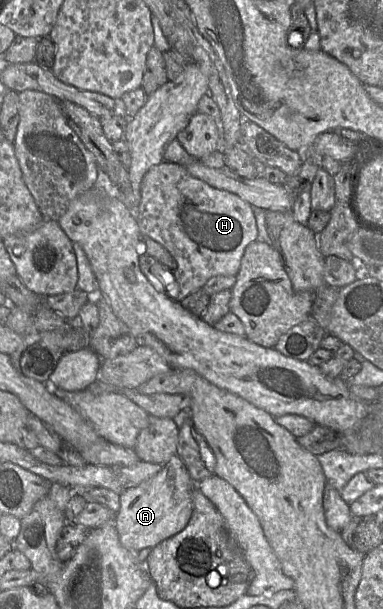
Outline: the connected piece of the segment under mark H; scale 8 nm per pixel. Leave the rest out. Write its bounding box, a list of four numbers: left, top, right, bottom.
[136,161,257,302]

